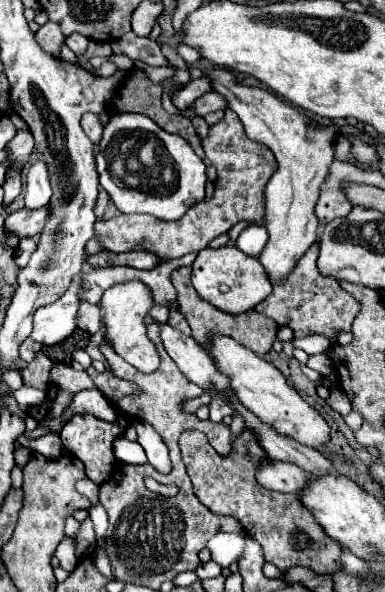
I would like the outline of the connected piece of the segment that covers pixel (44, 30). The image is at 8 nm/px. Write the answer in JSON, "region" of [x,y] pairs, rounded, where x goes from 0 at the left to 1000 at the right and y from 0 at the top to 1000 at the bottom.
{"region":[[[140,35],[114,39],[94,52],[94,63],[99,63],[99,76],[109,76],[109,83],[119,83],[130,93],[151,96],[156,76],[166,73],[166,59],[161,59],[161,49],[156,49],[151,39],[140,39]]]}

